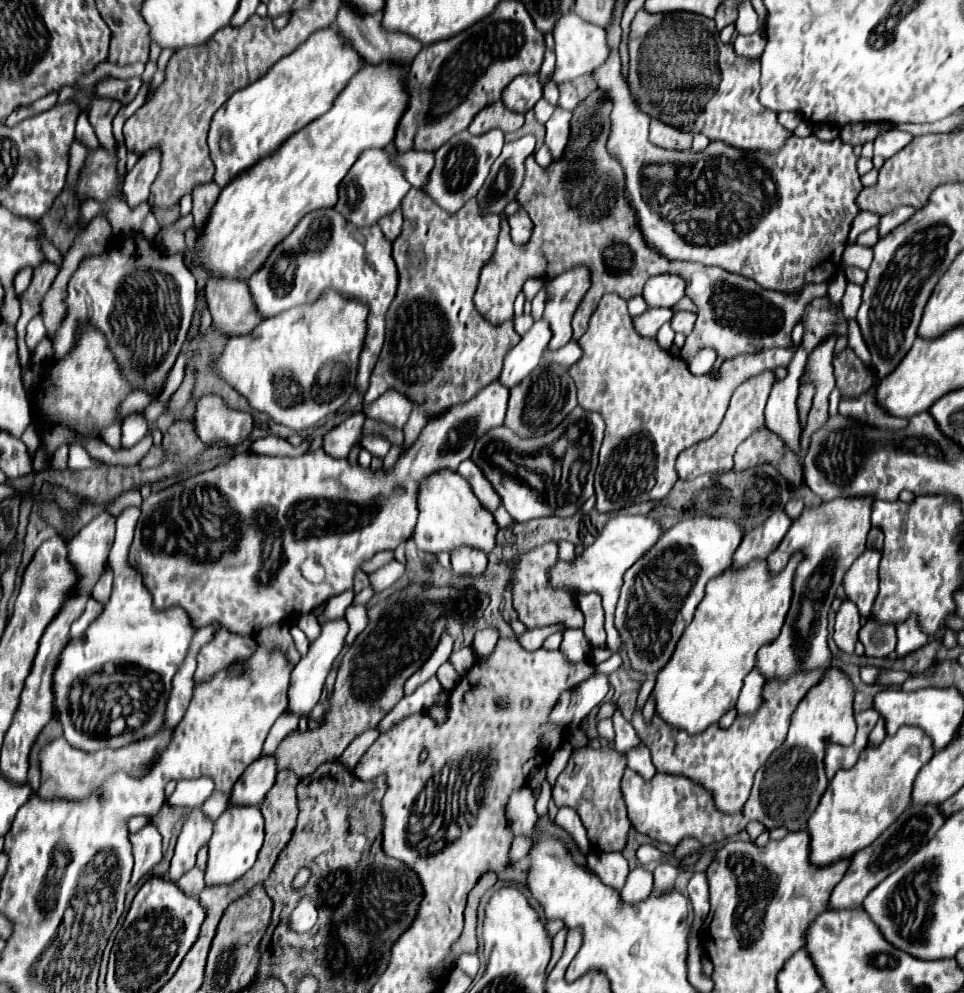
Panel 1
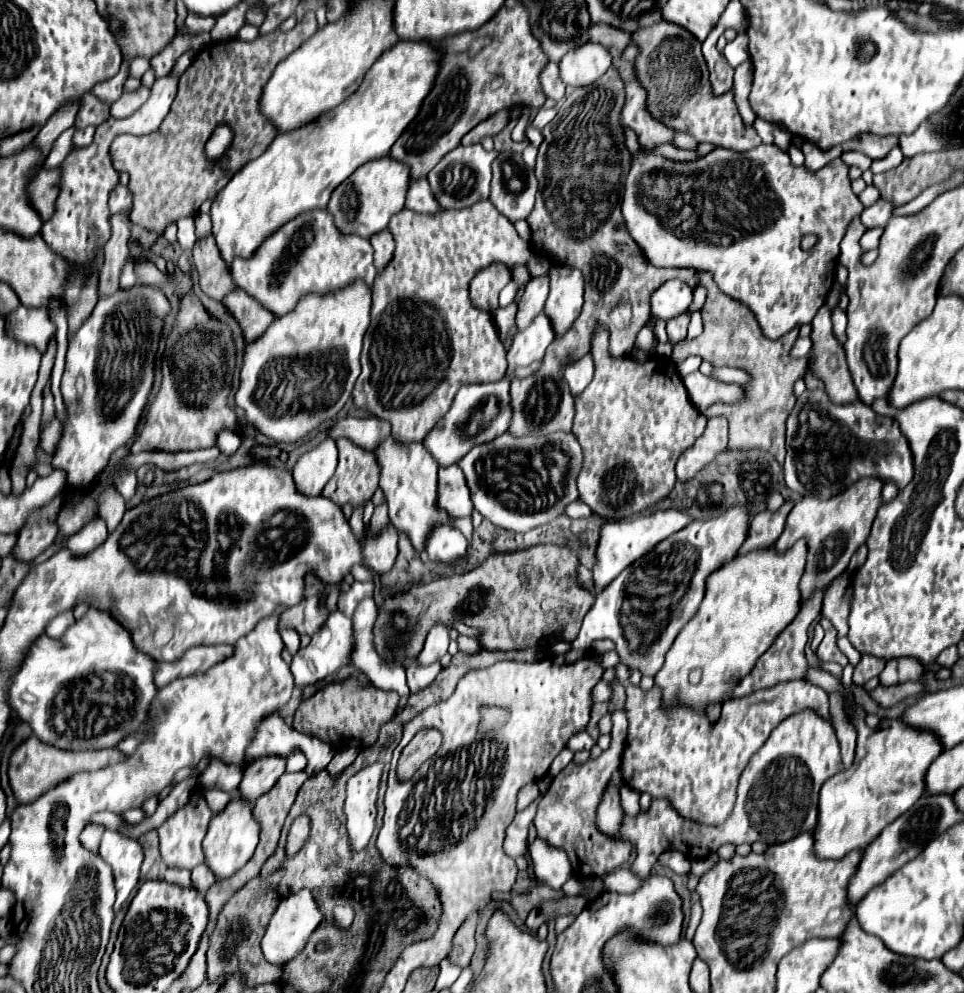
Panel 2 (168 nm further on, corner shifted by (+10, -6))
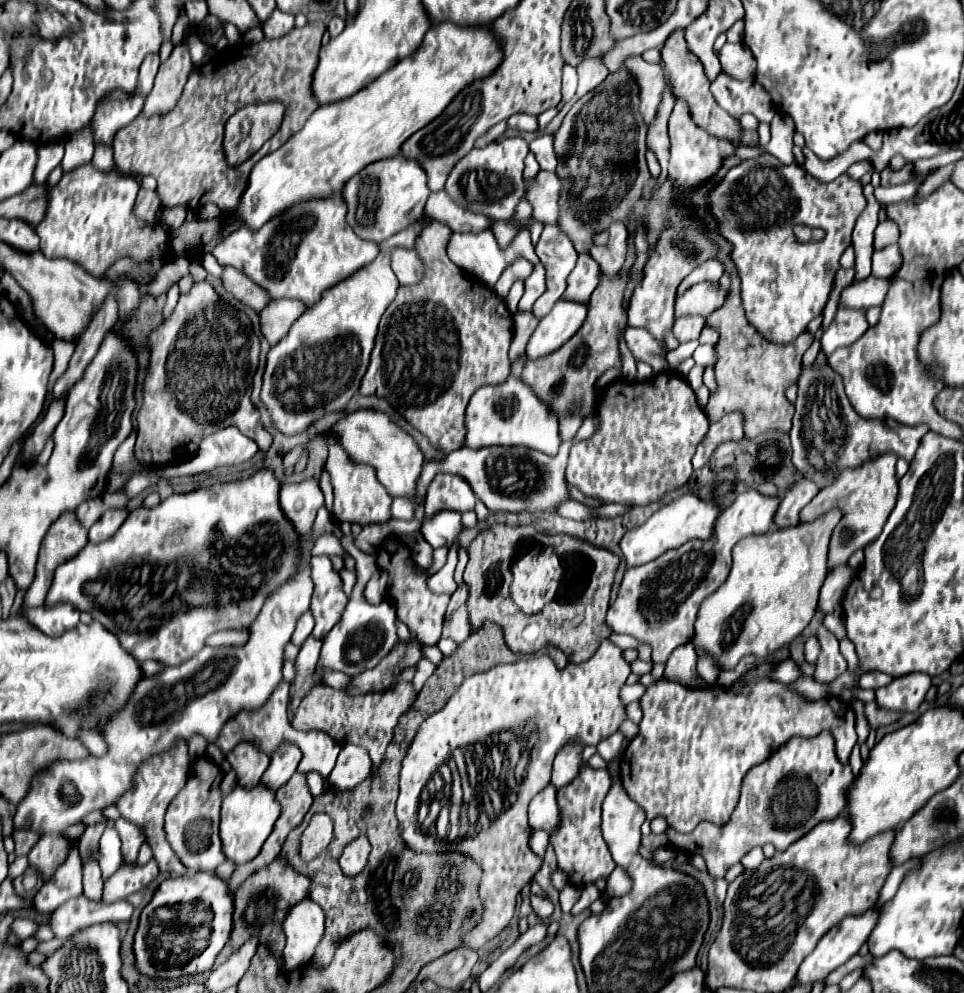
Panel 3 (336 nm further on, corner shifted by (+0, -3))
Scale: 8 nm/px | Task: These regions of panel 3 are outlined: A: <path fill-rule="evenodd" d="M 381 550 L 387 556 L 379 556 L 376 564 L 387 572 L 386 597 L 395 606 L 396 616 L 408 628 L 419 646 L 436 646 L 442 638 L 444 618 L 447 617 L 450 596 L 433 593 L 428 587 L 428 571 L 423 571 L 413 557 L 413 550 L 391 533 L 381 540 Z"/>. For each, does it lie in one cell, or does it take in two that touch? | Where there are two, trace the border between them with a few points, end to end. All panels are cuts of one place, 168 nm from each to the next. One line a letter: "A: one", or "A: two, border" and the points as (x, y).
A: one

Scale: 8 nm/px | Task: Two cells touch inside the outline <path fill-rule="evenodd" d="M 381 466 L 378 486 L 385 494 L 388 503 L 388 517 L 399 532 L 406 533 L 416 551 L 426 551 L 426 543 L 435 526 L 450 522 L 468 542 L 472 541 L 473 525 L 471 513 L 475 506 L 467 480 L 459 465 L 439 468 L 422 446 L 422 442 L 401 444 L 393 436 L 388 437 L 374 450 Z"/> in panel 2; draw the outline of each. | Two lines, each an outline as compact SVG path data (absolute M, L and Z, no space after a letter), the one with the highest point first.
M393 436L388 437L374 450L381 466L378 486L385 494L388 503L388 517L399 532L406 533L416 551L426 551L426 543L435 526L444 526L450 522L468 542L472 541L473 525L471 518L453 518L441 508L438 500L438 469L433 456L422 446L422 442L401 444Z
M459 465L438 469L438 500L441 508L453 518L471 518L475 506Z

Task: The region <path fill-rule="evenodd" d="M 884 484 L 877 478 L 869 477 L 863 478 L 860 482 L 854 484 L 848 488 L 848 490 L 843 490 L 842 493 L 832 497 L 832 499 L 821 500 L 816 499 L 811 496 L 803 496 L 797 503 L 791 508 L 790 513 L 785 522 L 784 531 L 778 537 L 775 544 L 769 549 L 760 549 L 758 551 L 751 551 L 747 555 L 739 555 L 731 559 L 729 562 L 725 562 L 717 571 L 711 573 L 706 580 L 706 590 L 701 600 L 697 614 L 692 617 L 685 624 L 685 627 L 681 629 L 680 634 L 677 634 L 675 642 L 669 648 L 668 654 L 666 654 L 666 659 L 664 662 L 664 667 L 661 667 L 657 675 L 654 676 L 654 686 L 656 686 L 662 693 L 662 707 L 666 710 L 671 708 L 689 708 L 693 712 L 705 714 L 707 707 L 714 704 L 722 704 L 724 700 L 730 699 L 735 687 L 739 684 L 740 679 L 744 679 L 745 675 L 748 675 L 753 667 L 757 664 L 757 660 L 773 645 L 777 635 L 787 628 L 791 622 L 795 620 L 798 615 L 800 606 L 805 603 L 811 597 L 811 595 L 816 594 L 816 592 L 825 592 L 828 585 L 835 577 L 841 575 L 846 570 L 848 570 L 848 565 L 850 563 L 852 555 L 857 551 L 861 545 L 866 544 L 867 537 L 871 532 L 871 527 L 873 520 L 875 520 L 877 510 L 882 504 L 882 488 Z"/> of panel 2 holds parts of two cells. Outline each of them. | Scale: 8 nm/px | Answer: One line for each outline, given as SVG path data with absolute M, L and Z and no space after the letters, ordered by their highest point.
M863 478L832 499L821 500L803 496L791 508L784 531L773 544L773 549L783 554L799 539L803 538L807 542L806 565L799 583L801 605L816 592L825 592L835 577L848 570L851 557L857 548L866 544L873 520L882 504L883 486L882 481L877 478Z
M801 538L783 554L775 552L773 546L751 551L747 555L737 554L709 575L697 614L677 634L666 654L664 667L654 676L654 686L661 690L664 709L689 708L693 712L705 714L712 703L722 704L730 699L740 679L753 670L757 660L773 645L777 635L798 615L801 606L799 583L805 570L806 556L807 542Z

